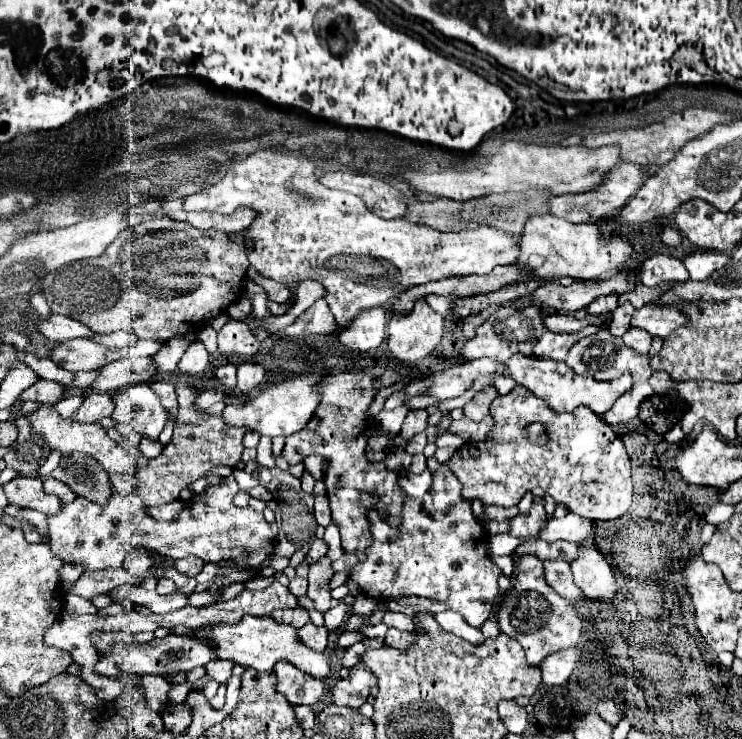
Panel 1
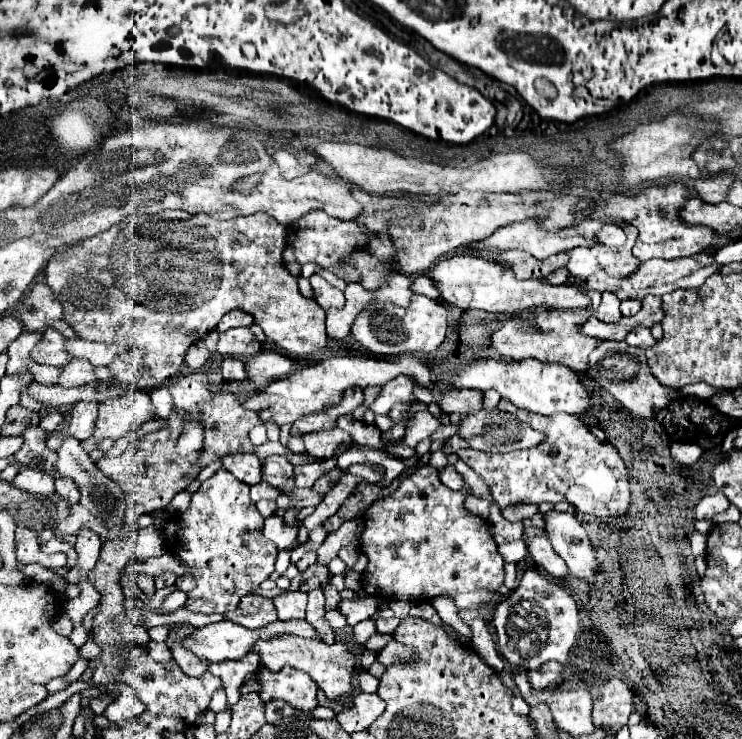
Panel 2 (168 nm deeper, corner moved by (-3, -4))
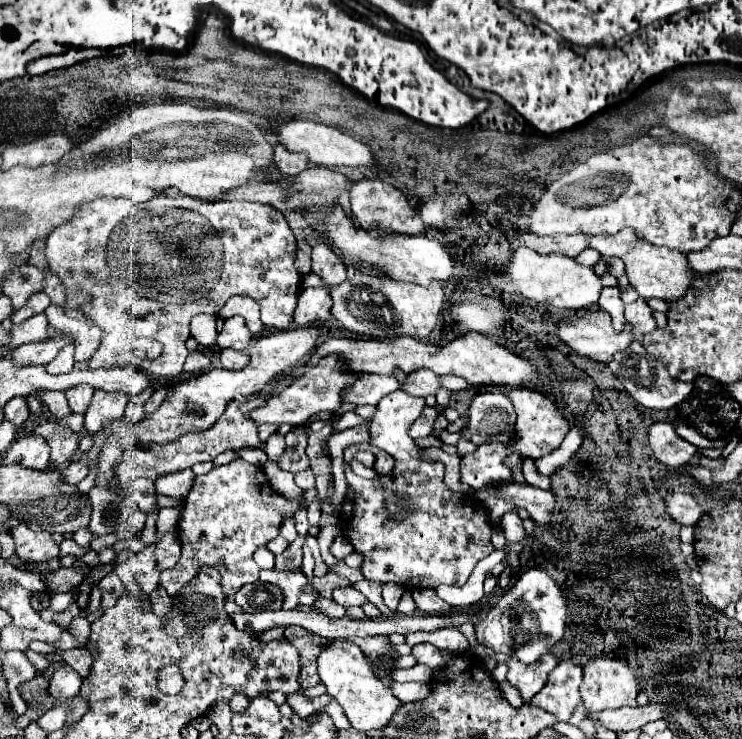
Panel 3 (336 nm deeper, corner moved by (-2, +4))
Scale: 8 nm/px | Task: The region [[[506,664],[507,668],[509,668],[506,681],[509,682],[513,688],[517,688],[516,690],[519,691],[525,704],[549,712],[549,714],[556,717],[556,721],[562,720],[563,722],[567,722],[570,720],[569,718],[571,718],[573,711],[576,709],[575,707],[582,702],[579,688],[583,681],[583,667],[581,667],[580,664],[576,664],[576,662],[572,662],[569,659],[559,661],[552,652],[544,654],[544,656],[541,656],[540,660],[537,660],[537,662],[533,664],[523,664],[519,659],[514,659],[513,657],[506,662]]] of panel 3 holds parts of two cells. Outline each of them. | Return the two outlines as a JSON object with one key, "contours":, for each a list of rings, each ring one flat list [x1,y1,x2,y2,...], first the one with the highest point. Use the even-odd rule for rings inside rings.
{"contours":[[[552,652,544,654,533,664,523,664,519,659,512,657,506,662,507,668,509,668,506,681,513,688,517,688,522,700,527,704,542,690,550,672,559,665,559,662]],[[569,659,561,660,550,672,542,690,527,704,549,712,556,721,567,722,575,707,582,702,579,692,582,681,583,667]]]}

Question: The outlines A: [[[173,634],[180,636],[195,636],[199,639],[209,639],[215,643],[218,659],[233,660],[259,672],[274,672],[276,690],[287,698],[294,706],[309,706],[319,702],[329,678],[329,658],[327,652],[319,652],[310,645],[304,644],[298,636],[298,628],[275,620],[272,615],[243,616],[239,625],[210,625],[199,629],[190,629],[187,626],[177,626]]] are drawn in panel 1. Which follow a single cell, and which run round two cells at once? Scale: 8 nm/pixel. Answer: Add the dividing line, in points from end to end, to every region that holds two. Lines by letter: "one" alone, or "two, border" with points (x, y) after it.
A: two, border (272, 670), (280, 660), (285, 660), (315, 678), (326, 680)

